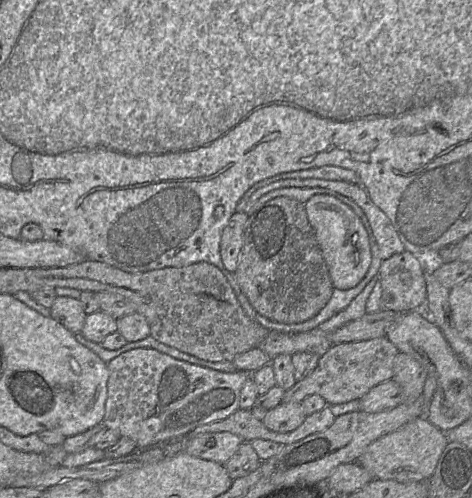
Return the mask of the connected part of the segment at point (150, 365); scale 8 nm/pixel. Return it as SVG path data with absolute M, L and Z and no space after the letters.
M138 348L127 351L112 359L110 362L107 363L107 365L109 370L109 378L103 424L105 425L107 430L115 430L120 434L121 437L128 437L132 439L136 443L137 450L144 450L157 444L164 443L172 439L177 439L178 437L182 437L187 433L193 431L199 426L207 425L215 421L220 421L227 418L239 409L241 390L246 381L251 378L252 374L244 371L227 373L213 370L210 368L194 365L182 360L177 360L175 358L172 358L171 356L150 348Z

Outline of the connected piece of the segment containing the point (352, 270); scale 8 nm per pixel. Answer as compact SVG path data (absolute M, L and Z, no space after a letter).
M329 195L312 196L305 203L305 210L334 288L353 288L364 278L371 264L369 237L360 218L351 207Z

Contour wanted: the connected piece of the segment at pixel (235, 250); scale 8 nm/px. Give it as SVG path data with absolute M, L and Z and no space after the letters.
M235 212L223 229L220 240L220 256L225 268L234 273L244 243L244 228L249 215Z

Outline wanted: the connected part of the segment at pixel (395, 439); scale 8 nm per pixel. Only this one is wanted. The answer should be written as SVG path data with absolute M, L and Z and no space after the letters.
M422 416L372 442L356 462L359 462L374 479L398 482L427 481L433 475L449 442L445 432Z

